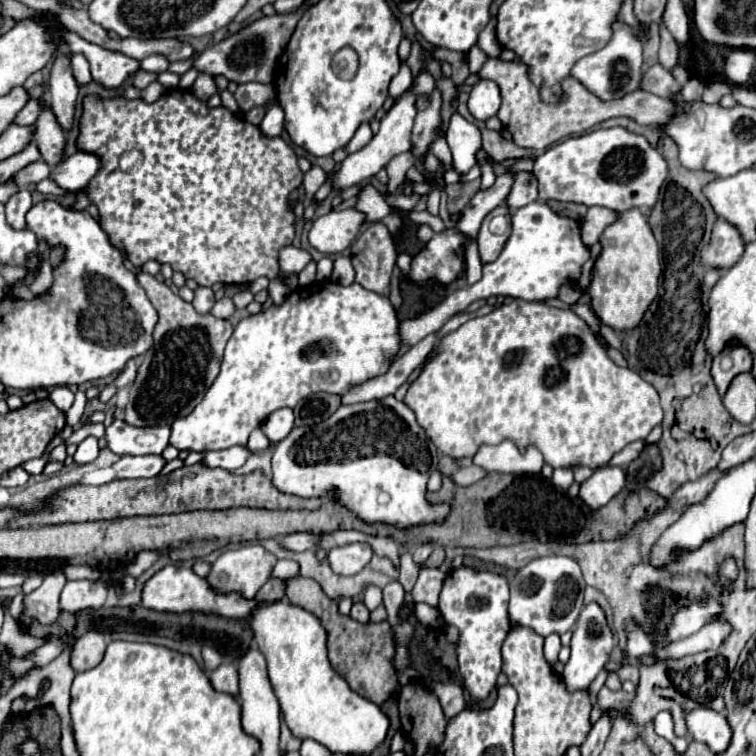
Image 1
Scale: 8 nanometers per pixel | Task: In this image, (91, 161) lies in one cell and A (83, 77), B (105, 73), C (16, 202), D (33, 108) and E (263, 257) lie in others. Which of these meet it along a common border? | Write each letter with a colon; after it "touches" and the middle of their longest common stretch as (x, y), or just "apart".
A: apart
B: apart
C: apart
D: apart
E: touches (100, 167)

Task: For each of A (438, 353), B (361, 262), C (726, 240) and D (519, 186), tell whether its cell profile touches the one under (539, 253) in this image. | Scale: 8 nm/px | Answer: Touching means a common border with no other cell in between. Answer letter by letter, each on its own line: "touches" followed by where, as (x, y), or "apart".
A: touches (529, 301)
B: apart
C: apart
D: touches (525, 204)

